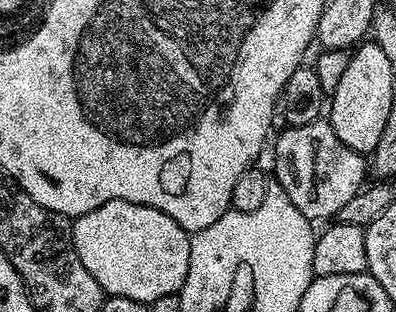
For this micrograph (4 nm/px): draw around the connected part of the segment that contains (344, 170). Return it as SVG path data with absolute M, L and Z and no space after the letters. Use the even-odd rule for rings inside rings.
M324 119L307 126L286 127L278 136L281 137L273 148L276 183L283 186L287 198L295 202L295 206L310 222L332 221L337 212L362 191L366 183L365 172L367 176L366 157L343 146L333 127Z

